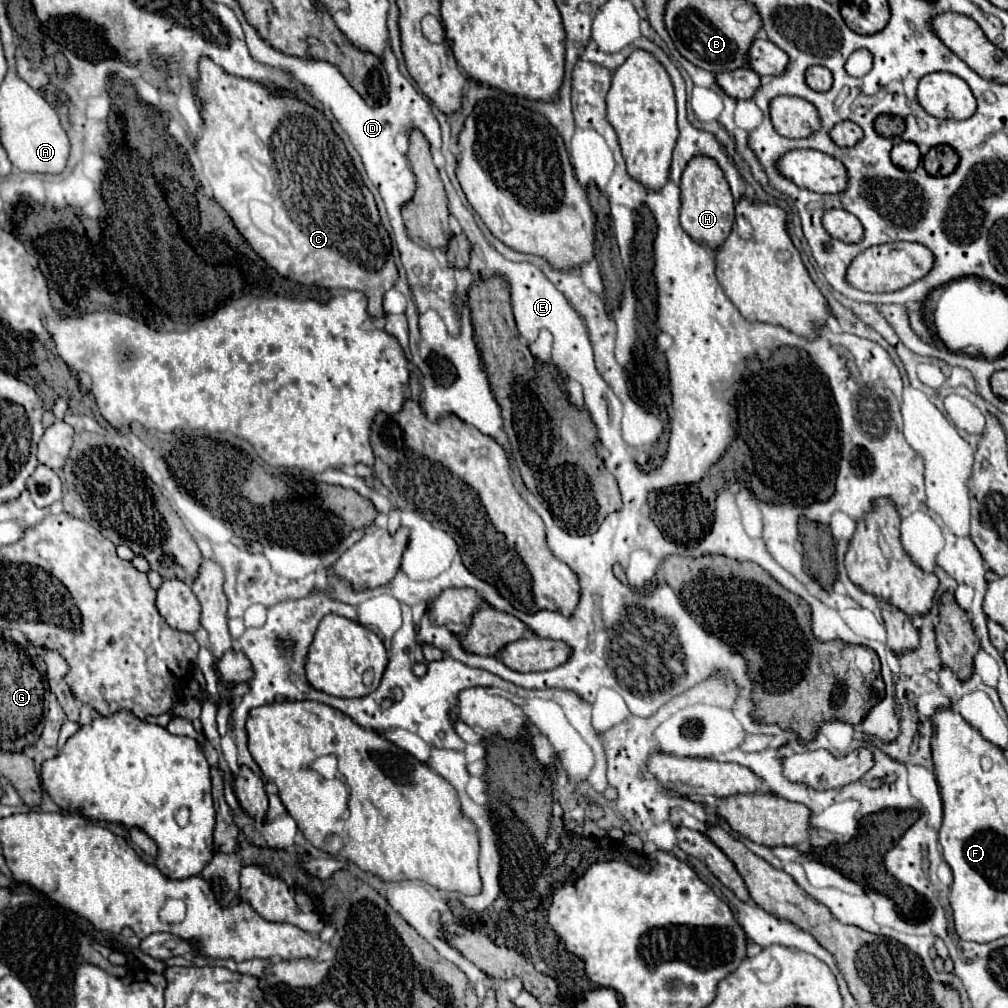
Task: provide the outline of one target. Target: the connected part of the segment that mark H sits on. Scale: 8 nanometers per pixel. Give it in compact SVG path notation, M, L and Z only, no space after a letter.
M699 156L691 160L681 176L681 226L683 230L699 244L717 250L733 230L735 224L735 202L729 192L729 184L723 176L723 170L715 160L705 160Z

